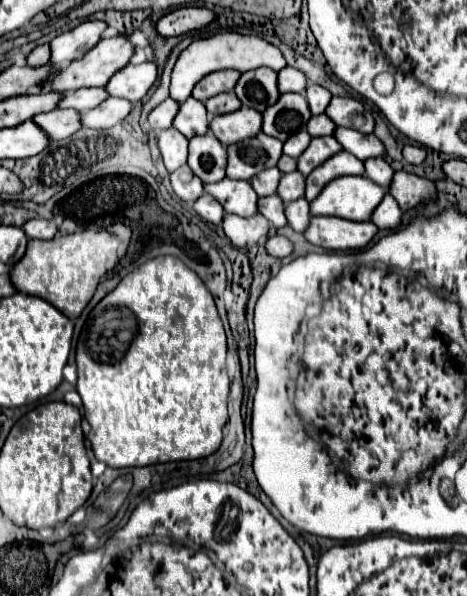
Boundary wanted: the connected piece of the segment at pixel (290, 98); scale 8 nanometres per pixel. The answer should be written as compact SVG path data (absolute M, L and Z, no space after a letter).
M283 93L281 99L267 107L263 113L263 133L277 137L279 141L289 139L311 119L309 103L303 93Z

